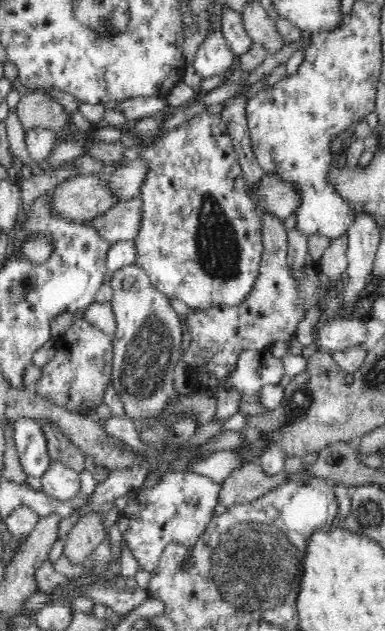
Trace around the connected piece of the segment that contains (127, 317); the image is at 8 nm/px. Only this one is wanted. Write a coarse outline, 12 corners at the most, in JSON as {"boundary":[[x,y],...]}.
{"boundary":[[136,264],[112,275],[110,379],[139,434],[179,396],[182,322]]}

